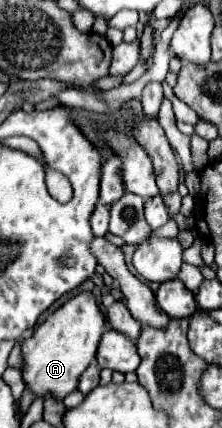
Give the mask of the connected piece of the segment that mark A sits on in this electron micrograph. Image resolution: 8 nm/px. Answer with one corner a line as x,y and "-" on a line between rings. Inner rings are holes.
79,292
63,302
55,312
51,312
45,322
37,326
31,338
23,340
21,350
25,356
23,382
37,394
53,392
59,400
65,394
77,390
77,376
95,360
99,340
103,336
105,316
97,306
93,292

